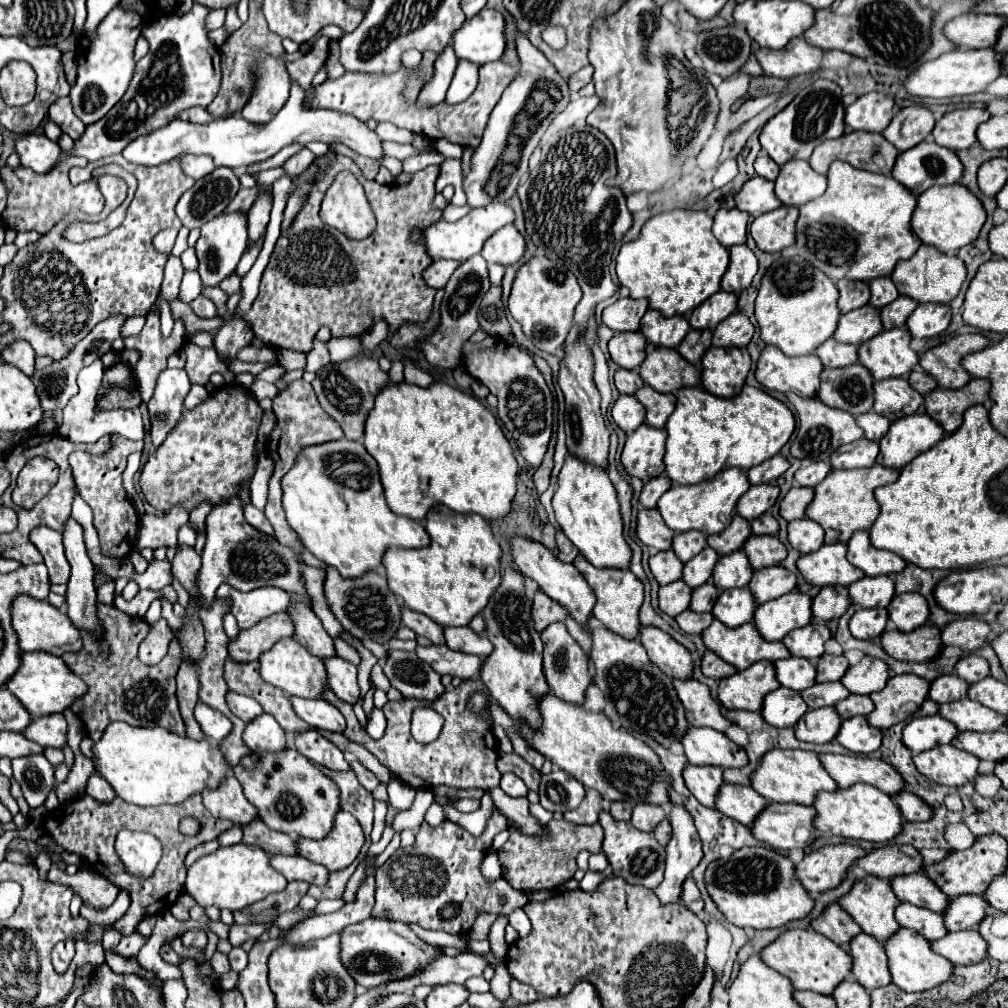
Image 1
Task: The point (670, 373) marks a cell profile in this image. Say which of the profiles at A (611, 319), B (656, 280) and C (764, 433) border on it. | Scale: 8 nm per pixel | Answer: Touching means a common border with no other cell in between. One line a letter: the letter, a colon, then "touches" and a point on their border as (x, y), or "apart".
A: apart
B: apart
C: touches (687, 386)

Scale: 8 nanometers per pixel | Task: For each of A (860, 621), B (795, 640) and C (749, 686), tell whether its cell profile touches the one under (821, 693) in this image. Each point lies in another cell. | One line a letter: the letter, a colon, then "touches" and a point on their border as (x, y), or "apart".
A: apart
B: apart
C: apart

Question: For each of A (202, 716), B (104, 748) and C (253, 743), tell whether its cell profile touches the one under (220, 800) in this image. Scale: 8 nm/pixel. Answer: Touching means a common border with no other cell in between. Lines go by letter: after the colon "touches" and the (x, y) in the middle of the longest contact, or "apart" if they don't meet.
A: apart
B: touches (217, 786)
C: apart

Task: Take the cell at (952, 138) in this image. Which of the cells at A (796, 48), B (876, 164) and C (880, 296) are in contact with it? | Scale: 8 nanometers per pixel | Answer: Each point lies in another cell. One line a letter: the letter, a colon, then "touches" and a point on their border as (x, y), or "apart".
A: apart
B: apart
C: apart

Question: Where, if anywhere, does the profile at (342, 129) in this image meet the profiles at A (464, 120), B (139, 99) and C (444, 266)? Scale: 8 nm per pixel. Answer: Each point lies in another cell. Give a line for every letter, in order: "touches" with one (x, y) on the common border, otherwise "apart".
A: touches (337, 111)
B: touches (146, 133)
C: apart

